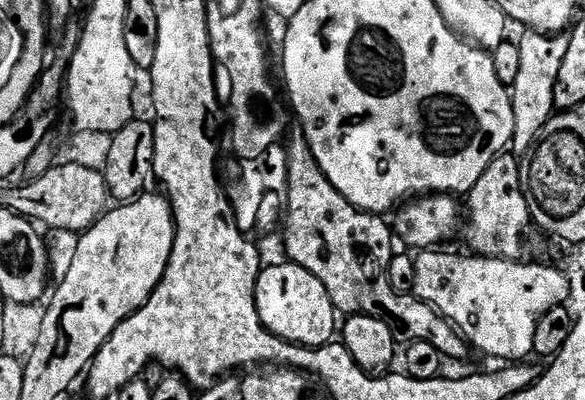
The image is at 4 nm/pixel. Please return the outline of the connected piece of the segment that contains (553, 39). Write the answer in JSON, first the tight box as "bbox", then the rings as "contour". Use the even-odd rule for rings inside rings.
{"bbox":[511,30,569,157],"contour":[[[526,30],[517,44],[520,49],[521,65],[517,81],[511,87],[512,103],[514,105],[514,137],[511,151],[517,157],[522,157],[530,151],[555,111],[555,89],[558,70],[569,49],[568,34],[559,33],[549,36],[544,32]]]}

